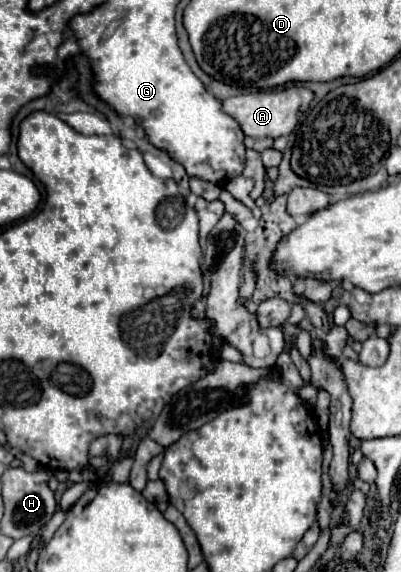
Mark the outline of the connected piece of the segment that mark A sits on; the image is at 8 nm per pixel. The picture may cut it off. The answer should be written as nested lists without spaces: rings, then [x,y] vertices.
[[[291,85],[285,89],[271,89],[271,91],[257,91],[257,93],[229,97],[223,101],[223,111],[241,125],[241,129],[247,137],[277,139],[281,135],[289,135],[297,127],[299,117],[301,117],[301,113],[307,111],[311,99],[313,99],[313,93],[309,89]]]

